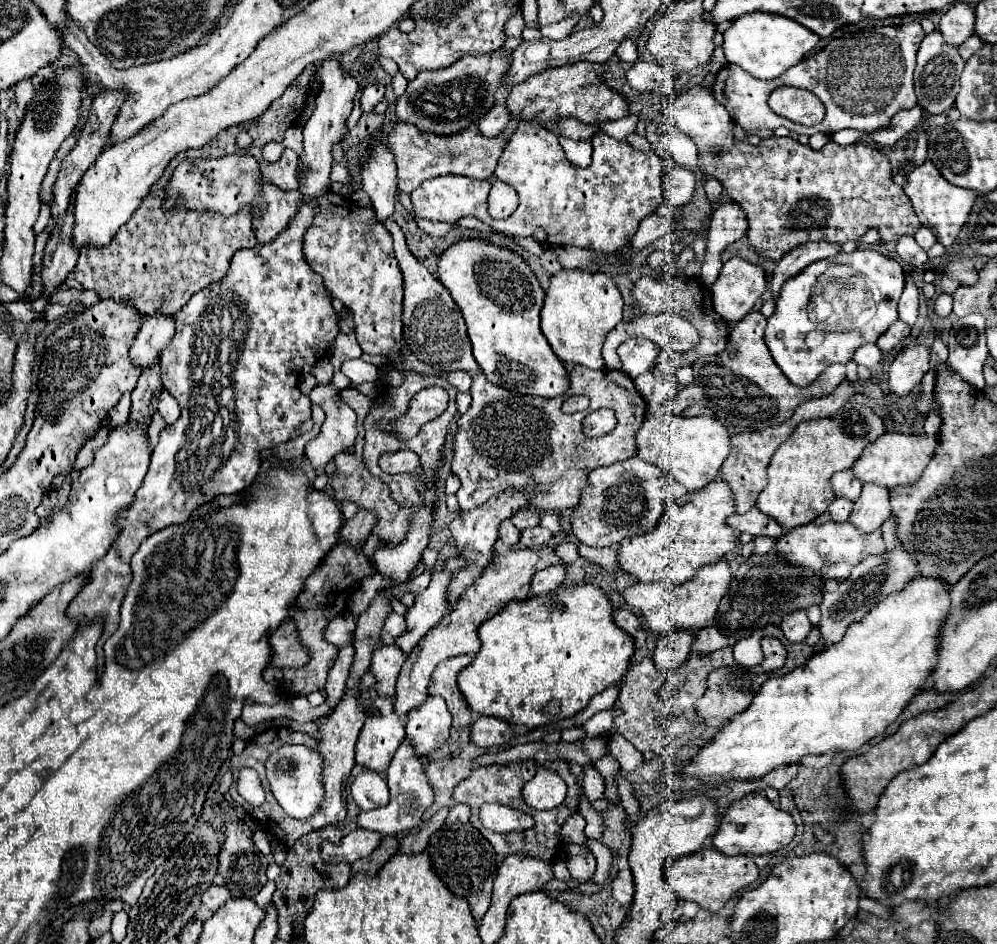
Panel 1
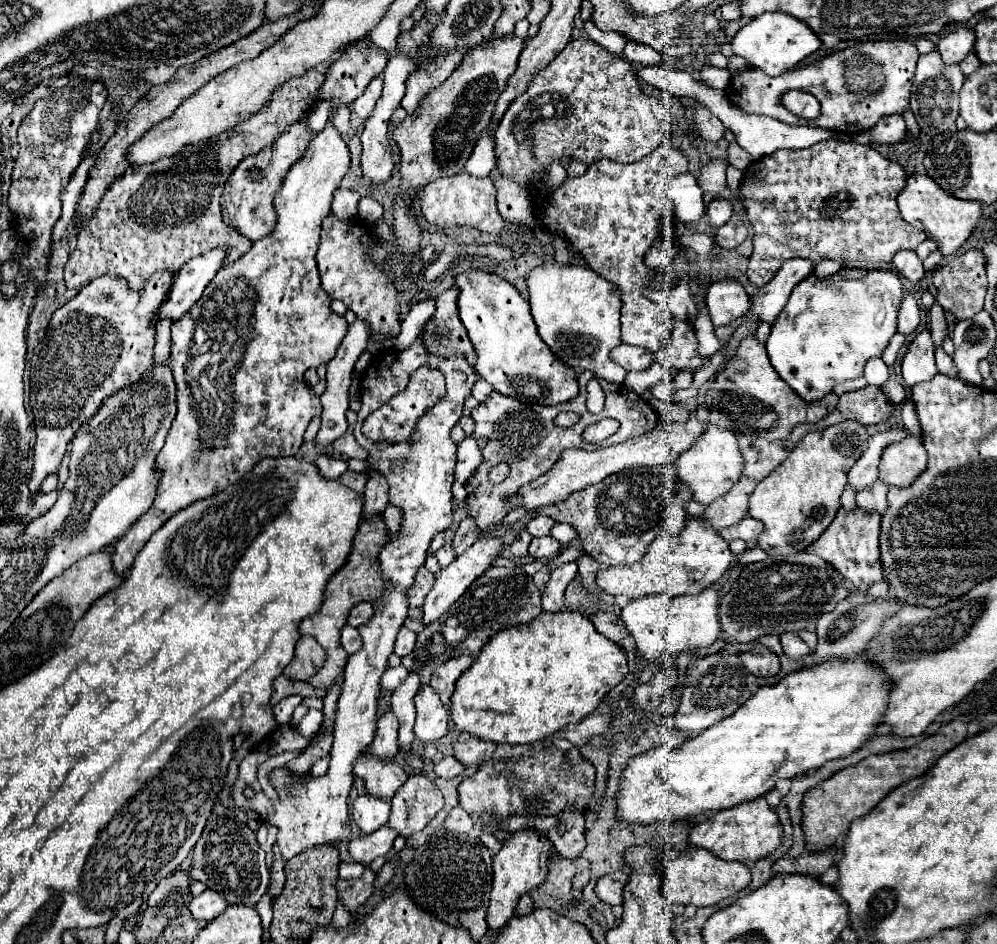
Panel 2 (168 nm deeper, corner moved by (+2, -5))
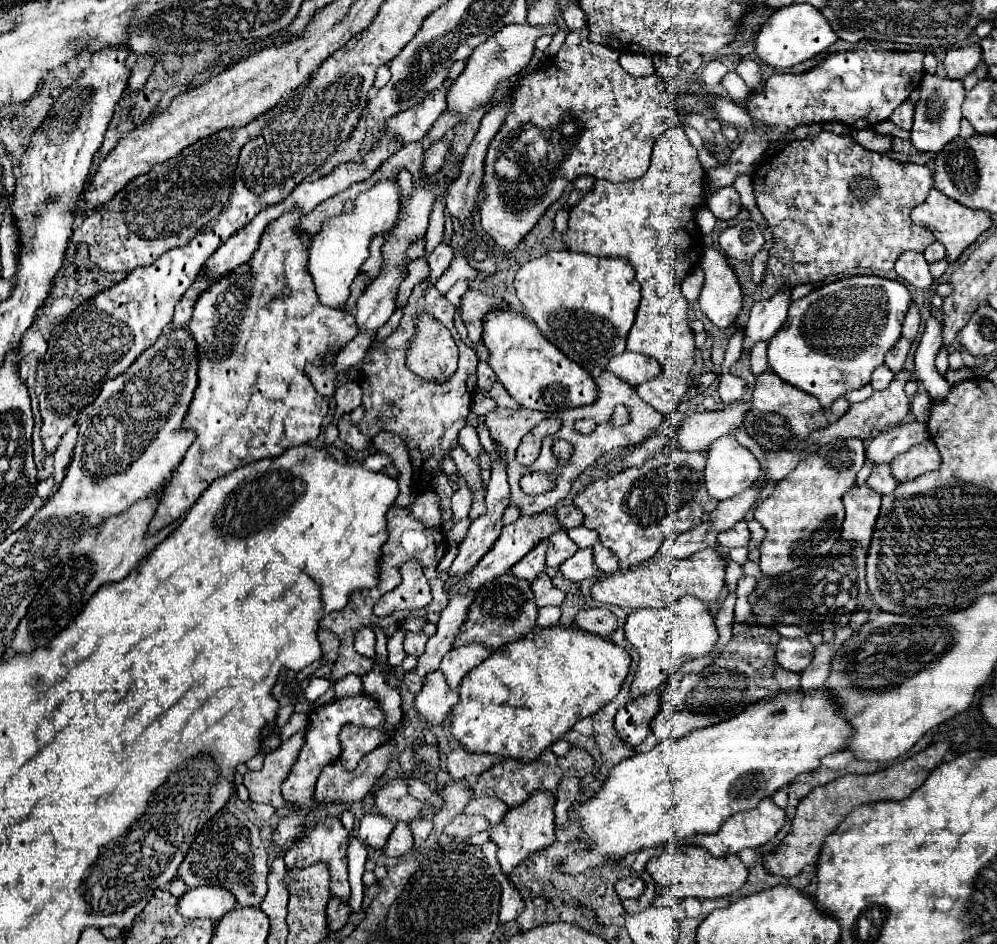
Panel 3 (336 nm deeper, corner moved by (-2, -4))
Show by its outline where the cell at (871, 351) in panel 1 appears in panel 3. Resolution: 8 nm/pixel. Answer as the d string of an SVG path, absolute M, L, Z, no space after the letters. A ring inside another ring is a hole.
M879 365L875 371L873 371L873 379L871 379L871 385L873 389L885 389L891 381L893 381L895 373L887 367L887 365Z

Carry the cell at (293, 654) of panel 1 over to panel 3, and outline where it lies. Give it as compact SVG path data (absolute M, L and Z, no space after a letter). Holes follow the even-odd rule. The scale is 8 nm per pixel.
M319 631L317 639L323 649L323 663L335 663L337 651L339 651L339 639L329 631Z

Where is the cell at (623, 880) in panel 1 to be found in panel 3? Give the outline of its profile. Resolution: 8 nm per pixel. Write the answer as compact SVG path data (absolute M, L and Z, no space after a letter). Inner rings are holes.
M637 875L619 879L619 883L615 883L615 893L619 895L619 899L639 897L643 891L645 891L645 883L643 883L643 879L637 877Z

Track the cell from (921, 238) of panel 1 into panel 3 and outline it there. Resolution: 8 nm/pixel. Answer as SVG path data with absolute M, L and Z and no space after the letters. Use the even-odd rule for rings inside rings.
M935 241L935 243L931 243L927 249L925 249L925 259L931 263L931 261L939 261L939 259L943 259L945 257L945 247L939 243L939 241Z

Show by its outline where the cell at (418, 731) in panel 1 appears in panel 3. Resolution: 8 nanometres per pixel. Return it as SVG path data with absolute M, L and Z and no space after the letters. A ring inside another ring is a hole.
M433 671L425 677L423 689L415 697L415 709L425 725L441 725L457 701L459 695L449 689L443 673Z

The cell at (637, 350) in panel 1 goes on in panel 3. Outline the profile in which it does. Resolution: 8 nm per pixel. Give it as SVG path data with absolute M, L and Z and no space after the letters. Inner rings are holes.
M625 351L621 355L615 355L615 359L611 359L611 363L607 363L607 371L611 371L615 377L623 379L625 383L631 383L633 387L637 387L637 385L653 379L655 375L659 375L661 367L649 355Z

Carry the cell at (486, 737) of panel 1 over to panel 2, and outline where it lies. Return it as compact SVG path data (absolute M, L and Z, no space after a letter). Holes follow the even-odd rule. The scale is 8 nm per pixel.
M459 736L459 740L453 744L453 756L463 764L463 766L475 766L483 764L489 760L495 752L497 744L483 742L473 736Z

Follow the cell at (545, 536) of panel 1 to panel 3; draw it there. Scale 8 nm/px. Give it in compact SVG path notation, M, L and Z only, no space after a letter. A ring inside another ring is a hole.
M559 531L549 537L547 549L547 567L559 567L565 559L569 559L579 547L567 537L565 531Z

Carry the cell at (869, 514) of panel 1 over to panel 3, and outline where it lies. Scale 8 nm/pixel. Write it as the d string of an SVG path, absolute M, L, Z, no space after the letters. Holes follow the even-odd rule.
M883 463L883 465L875 465L875 469L871 471L871 475L867 479L867 485L873 491L879 491L881 495L889 495L895 489L897 481L891 475L891 467L887 463Z

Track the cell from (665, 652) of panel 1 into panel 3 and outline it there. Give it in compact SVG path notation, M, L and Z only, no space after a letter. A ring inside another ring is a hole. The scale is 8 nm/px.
M667 685L659 687L659 691L653 691L651 695L639 695L639 699L629 699L627 705L617 711L615 727L621 739L631 747L639 747L651 733L651 721L661 707L665 687Z

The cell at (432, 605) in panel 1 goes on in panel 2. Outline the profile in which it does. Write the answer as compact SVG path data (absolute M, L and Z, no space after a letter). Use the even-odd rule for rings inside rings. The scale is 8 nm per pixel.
M499 536L481 538L467 552L457 556L449 566L441 568L441 572L437 574L437 582L435 582L433 590L429 592L425 606L423 606L423 624L439 620L439 616L443 616L443 612L447 612L447 608L469 588L469 584L473 580L477 580L477 576L481 576L489 566L493 566L493 562L501 556L501 552L503 552L503 540Z

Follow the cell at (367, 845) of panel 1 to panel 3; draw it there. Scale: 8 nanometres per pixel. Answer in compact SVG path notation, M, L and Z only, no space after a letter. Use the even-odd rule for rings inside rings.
M399 821L393 829L393 833L389 835L387 839L387 845L381 849L387 857L401 857L405 855L407 851L411 851L413 847L413 837L411 837L411 831L409 831L409 825Z

